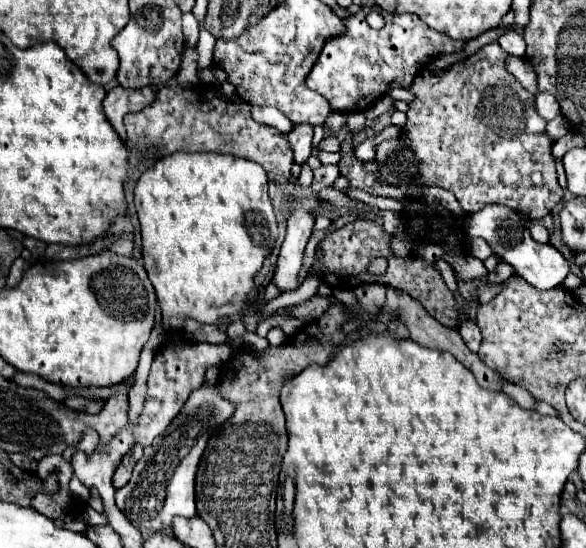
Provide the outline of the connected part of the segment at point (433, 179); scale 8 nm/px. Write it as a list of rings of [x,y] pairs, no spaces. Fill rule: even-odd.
[[[492,42],[448,70],[432,74],[428,68],[422,68],[408,88],[414,100],[408,102],[408,120],[400,138],[418,160],[422,182],[454,192],[468,214],[480,212],[488,204],[502,204],[524,210],[532,220],[540,220],[562,200],[562,188],[556,180],[556,162],[550,152],[552,140],[546,136],[546,120],[536,114],[534,94],[506,70],[504,60],[506,52],[498,42]]]

